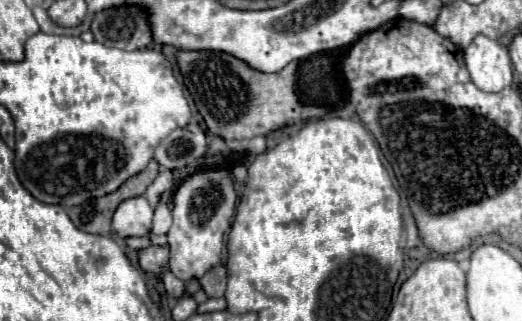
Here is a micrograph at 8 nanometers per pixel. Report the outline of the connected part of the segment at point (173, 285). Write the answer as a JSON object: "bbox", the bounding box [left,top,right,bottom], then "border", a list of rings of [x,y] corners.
{"bbox":[162,269,184,297],"border":[[[164,269],[164,271],[162,271],[162,283],[164,283],[164,289],[166,289],[170,295],[174,295],[174,297],[182,297],[182,295],[184,295],[184,283],[178,281],[178,279],[170,273],[170,269]]]}

